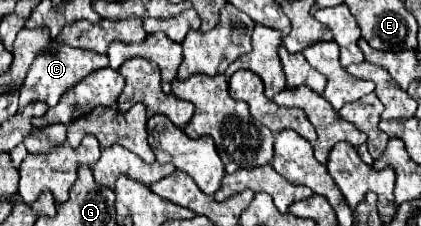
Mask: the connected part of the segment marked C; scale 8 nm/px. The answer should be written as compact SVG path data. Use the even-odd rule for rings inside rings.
M55 43L53 47L45 49L41 55L35 57L35 61L33 61L33 65L27 73L27 79L21 87L21 93L19 93L19 109L23 109L27 103L33 103L33 101L43 101L49 107L53 107L53 105L57 105L61 95L71 85L75 85L77 81L81 81L89 73L103 69L103 67L107 67L107 55L93 53L93 51L87 51L87 49L75 49L75 47L69 47L69 45L63 45L63 43ZM27 81L33 81L33 83L27 85Z

